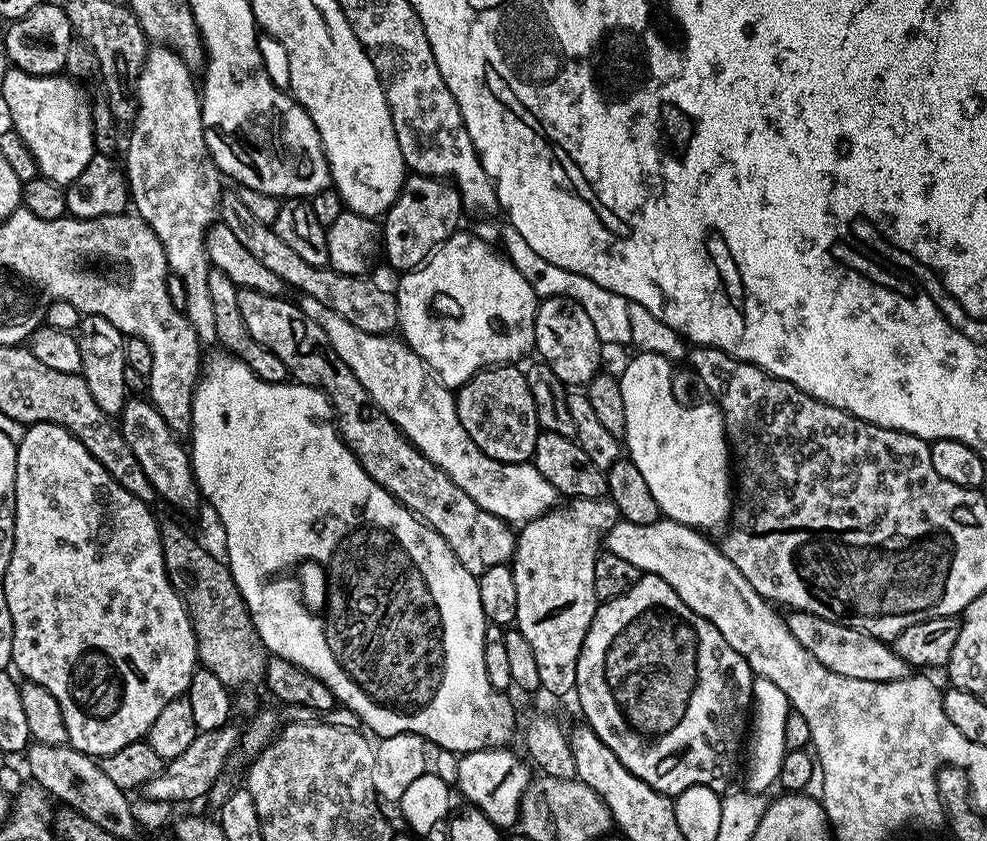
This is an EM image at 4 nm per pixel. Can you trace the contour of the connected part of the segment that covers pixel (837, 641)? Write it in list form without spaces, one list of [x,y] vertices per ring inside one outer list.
[[[789,611],[786,623],[790,634],[798,638],[798,642],[826,670],[834,670],[834,674],[842,674],[846,678],[858,678],[866,682],[894,682],[910,675],[910,666],[892,648],[891,643],[885,642],[878,636],[871,636],[857,628],[839,624],[830,618],[818,618],[818,614],[809,612]]]

